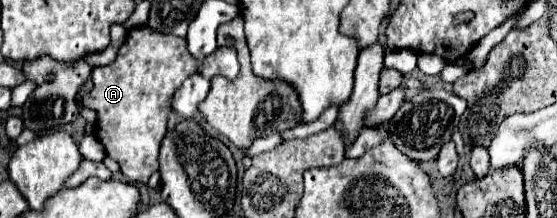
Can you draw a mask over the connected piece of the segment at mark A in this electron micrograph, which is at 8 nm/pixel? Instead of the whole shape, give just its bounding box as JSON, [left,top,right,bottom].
[81,26,239,182]

